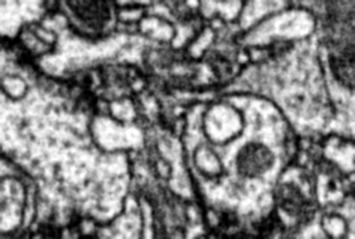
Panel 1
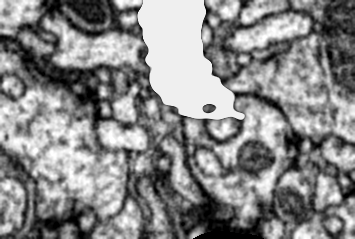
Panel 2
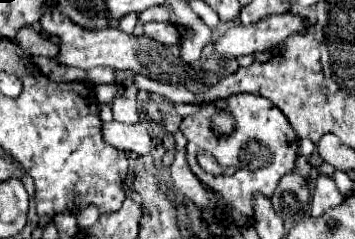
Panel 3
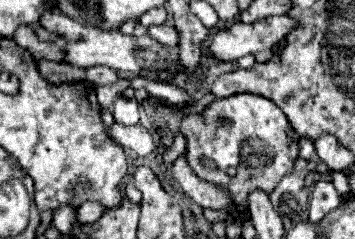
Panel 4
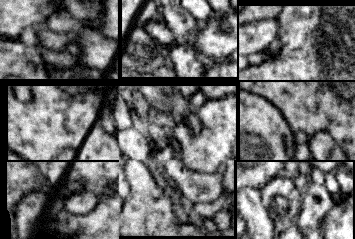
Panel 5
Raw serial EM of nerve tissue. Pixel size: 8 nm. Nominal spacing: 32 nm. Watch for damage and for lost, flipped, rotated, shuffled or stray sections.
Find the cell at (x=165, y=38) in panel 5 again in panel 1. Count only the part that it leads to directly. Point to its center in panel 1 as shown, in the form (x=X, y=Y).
(x=152, y=26)

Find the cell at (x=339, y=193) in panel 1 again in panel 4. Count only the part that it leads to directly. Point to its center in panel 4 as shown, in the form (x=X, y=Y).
(x=325, y=198)

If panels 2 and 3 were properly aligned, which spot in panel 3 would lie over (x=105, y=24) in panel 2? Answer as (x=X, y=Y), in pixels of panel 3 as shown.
(x=105, y=24)

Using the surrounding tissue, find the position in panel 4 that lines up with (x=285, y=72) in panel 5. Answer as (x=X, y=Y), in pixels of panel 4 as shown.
(x=291, y=70)

